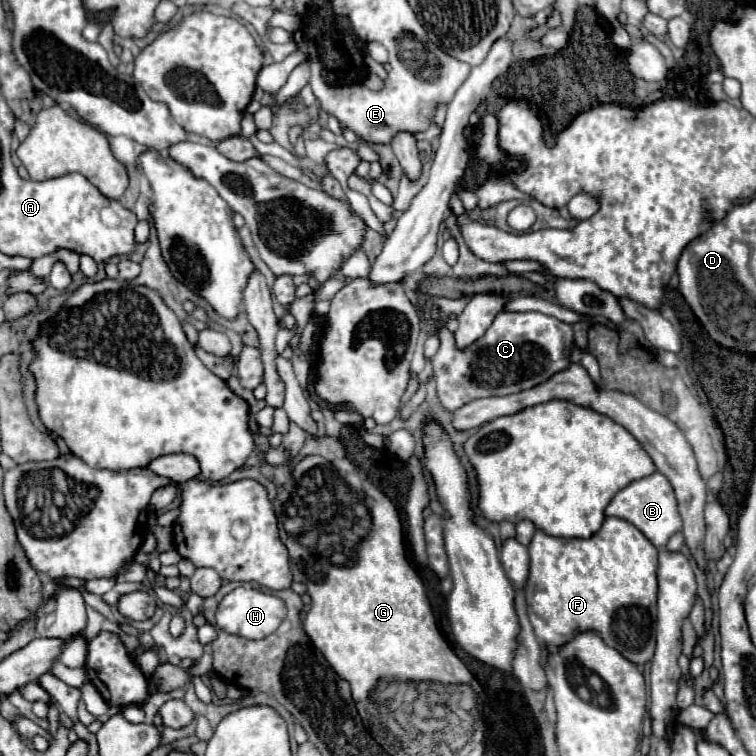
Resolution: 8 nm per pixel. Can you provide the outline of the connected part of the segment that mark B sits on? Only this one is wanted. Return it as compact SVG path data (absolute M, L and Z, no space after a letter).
M657 471L621 489L607 505L605 515L619 517L619 519L633 523L657 549L665 547L671 535L681 531L681 517L677 517L677 499L673 497L673 487L669 485L667 477L661 477L661 473Z

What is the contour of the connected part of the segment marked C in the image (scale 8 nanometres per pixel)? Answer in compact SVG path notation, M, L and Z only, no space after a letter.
M539 311L527 313L499 313L481 339L469 349L453 345L453 333L439 327L439 351L433 357L433 371L437 383L437 399L445 411L459 409L461 405L481 397L503 397L519 393L545 383L555 373L569 367L571 359L567 345L573 343L573 327Z

